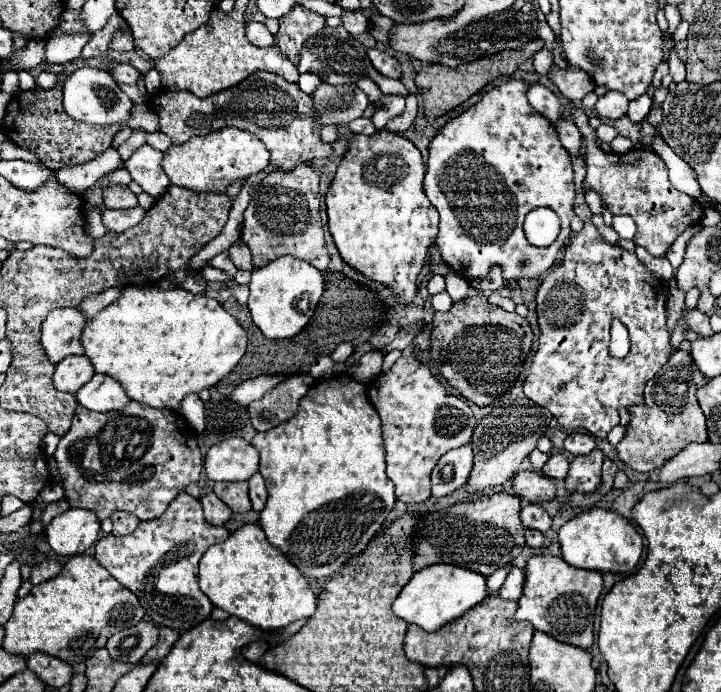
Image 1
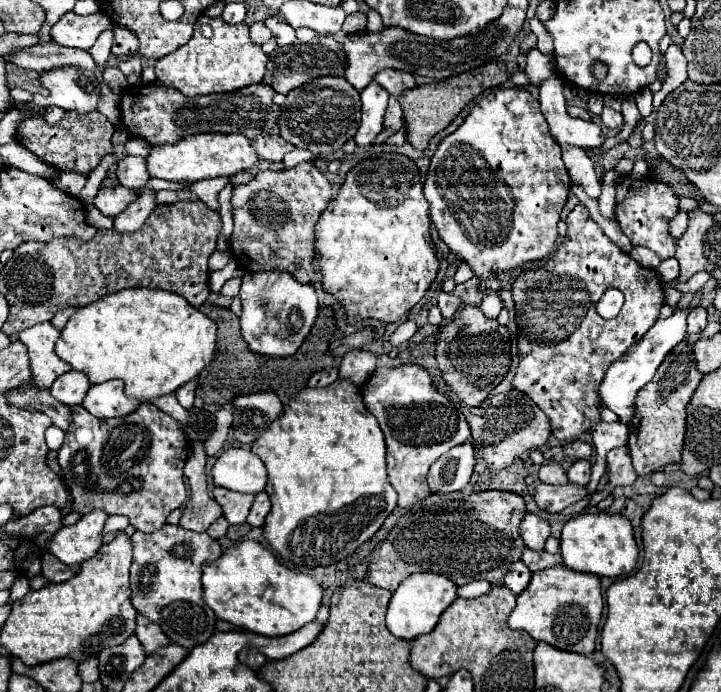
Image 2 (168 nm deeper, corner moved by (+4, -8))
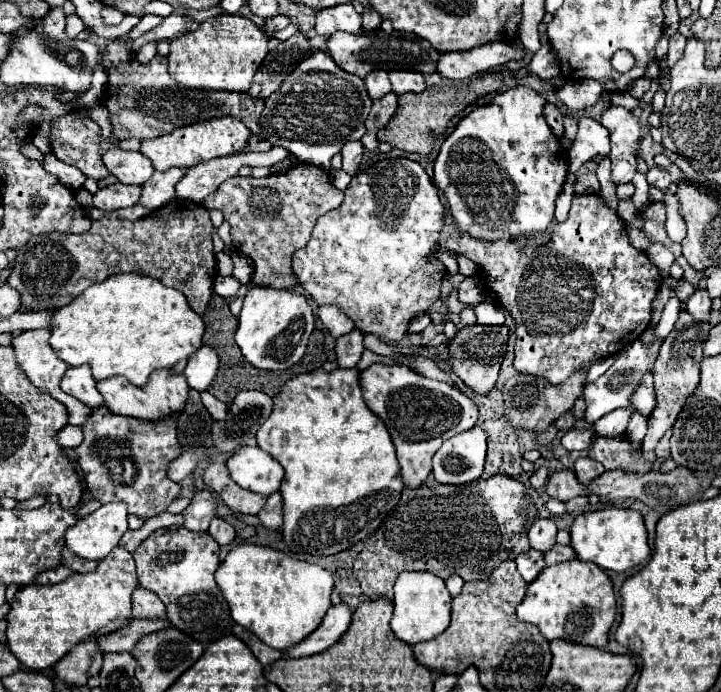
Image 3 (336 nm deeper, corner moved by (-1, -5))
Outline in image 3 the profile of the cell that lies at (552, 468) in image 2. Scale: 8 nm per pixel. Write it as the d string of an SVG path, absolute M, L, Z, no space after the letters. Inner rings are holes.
M559 469L555 473L549 475L545 491L549 497L559 499L559 501L569 501L577 495L585 495L589 499L589 503L597 503L599 497L597 495L589 495L585 485L581 485L575 477L575 473L571 469Z

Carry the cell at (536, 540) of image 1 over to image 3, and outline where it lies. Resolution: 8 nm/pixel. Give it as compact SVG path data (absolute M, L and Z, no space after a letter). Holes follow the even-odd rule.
M555 545L551 551L545 553L545 563L547 565L555 565L555 563L563 563L563 561L573 561L577 559L575 551L571 545Z

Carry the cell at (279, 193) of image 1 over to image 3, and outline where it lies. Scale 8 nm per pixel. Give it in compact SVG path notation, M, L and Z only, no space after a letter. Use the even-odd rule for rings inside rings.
M297 163L285 173L273 173L261 179L241 175L229 177L203 201L203 207L219 209L231 225L233 245L253 261L253 285L291 289L295 287L291 271L293 253L307 245L317 219L327 211L337 209L341 201L343 191L333 185L325 169Z

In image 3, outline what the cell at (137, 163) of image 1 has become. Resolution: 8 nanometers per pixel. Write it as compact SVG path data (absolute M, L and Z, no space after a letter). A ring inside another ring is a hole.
M119 147L107 149L103 155L103 165L125 185L143 185L153 175L153 165L139 151L123 151Z

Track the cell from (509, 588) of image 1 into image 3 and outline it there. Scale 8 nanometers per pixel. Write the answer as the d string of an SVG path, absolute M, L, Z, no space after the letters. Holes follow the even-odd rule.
M529 549L527 553L521 553L517 559L517 569L521 573L521 577L531 583L547 565L543 561L543 553L541 551L535 551L535 549Z

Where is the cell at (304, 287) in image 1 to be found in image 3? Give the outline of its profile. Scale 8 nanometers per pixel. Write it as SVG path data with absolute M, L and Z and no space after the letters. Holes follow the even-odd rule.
M253 285L243 299L235 341L243 357L253 367L265 371L283 371L293 367L303 357L313 327L315 327L315 317L303 295L293 291Z

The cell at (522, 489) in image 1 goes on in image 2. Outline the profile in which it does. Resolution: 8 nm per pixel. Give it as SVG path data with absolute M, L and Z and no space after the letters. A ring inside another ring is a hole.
M538 484L534 488L534 500L540 510L546 512L562 512L566 506L578 502L582 496L586 496L584 486L550 486L550 484Z

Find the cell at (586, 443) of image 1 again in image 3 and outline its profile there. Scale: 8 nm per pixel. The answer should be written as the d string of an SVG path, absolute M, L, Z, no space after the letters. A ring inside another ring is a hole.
M585 427L585 429L569 429L561 437L561 445L567 451L585 451L593 443L593 439L595 439L595 431L591 427Z

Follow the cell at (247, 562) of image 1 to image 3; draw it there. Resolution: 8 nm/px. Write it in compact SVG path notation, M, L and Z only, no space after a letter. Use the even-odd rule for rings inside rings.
M241 543L217 569L217 585L229 601L235 623L255 633L265 645L287 653L321 625L331 607L333 577L315 563L293 559L269 547Z

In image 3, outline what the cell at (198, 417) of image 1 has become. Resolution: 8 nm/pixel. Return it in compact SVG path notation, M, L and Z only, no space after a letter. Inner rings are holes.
M201 345L187 361L185 367L185 377L191 389L197 391L207 391L207 387L211 385L211 381L215 379L219 369L219 355L213 347L209 345Z

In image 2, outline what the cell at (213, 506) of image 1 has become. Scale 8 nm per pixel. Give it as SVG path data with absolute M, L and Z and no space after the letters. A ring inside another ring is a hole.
M220 516L218 520L214 520L214 522L208 526L206 534L212 536L212 538L222 538L222 536L226 534L226 530L228 530L228 520L226 520L224 516Z

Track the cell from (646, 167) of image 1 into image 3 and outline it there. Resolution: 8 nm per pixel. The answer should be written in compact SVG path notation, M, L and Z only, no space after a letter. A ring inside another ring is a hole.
M651 203L643 213L641 213L643 221L645 221L645 235L657 243L663 243L667 245L675 257L681 255L681 245L673 243L669 237L667 237L667 231L665 231L665 205L663 203Z

